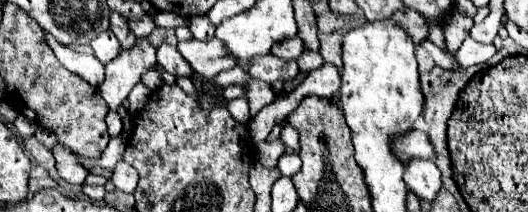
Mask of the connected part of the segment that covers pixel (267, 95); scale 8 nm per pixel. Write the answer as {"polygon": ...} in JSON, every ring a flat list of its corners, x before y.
{"polygon":[[251,80,249,84,247,84,247,90,249,90,249,108,251,108,251,118,249,118,249,122,255,118,255,114,263,108,263,106,267,106,267,104,271,104,273,100,275,100,275,92,271,90,271,86,267,84,267,82,263,82,263,80]]}

